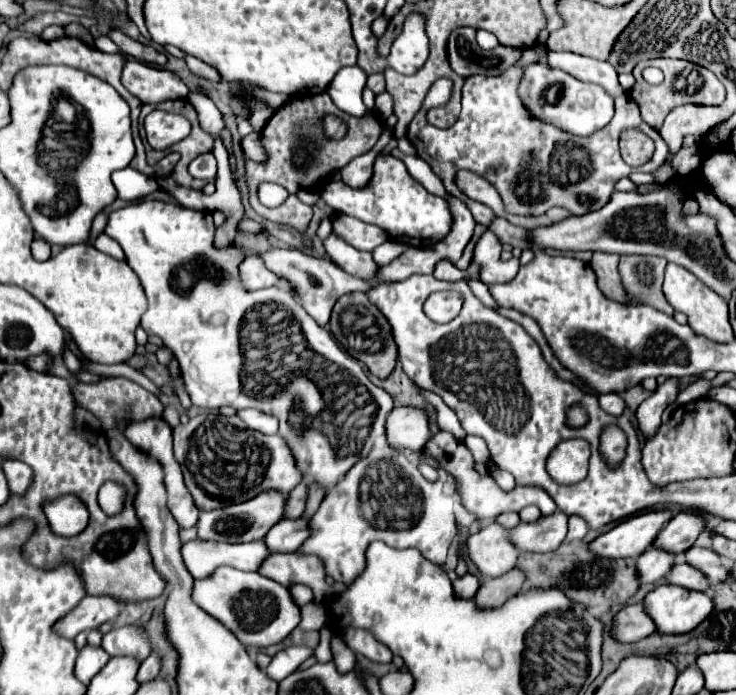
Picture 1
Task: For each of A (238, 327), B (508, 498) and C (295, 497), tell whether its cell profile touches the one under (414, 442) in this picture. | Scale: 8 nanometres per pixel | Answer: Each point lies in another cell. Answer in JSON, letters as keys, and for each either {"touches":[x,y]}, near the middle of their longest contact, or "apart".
{"A":{"touches":[387,417]},"B":{"touches":[426,442]},"C":"apart"}

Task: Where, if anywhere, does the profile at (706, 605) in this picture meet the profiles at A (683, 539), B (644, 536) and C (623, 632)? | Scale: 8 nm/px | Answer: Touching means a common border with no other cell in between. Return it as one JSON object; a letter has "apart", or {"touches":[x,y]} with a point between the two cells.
{"A":"apart","B":"apart","C":{"touches":[650,616]}}

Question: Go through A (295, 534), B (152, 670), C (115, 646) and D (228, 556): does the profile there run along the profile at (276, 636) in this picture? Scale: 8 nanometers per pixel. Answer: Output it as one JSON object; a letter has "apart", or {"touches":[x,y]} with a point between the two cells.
{"A":"apart","B":"apart","C":"apart","D":{"touches":[229,566]}}

